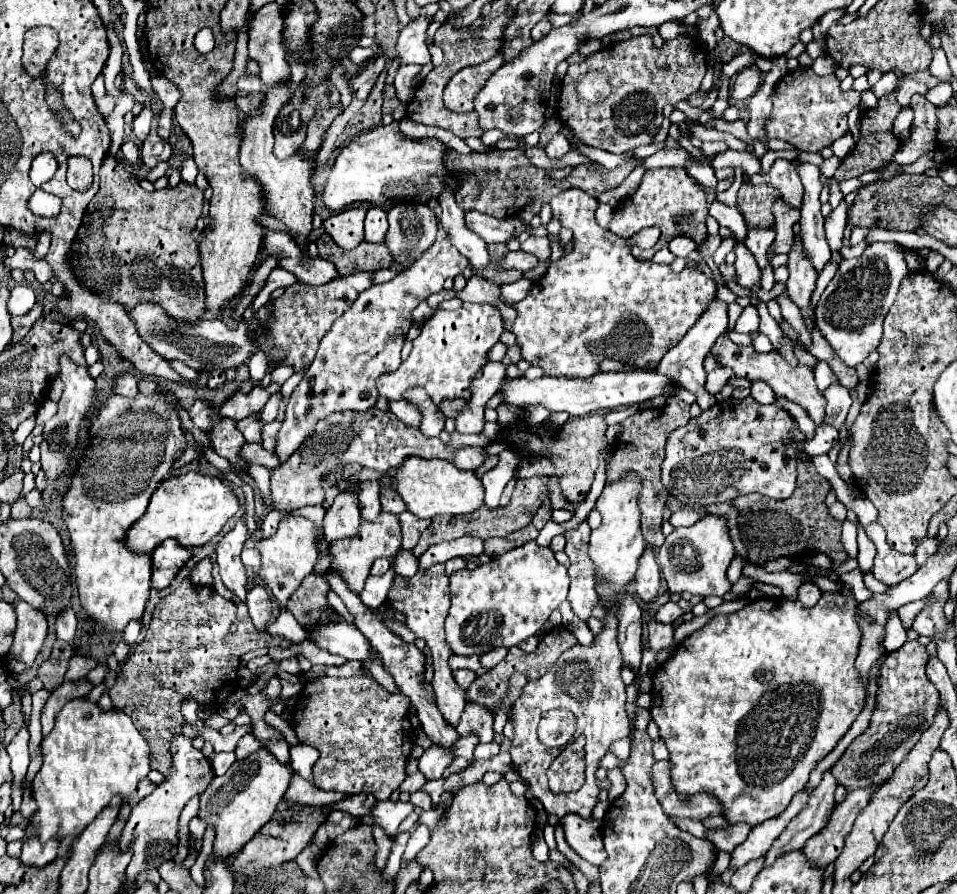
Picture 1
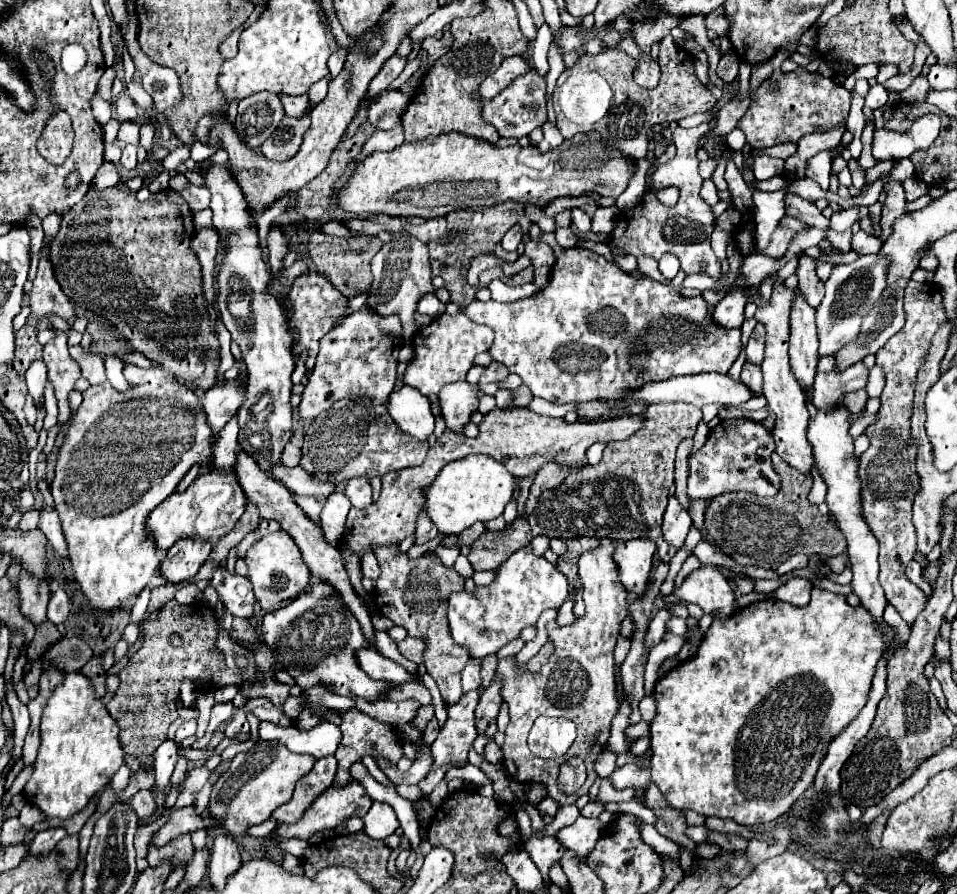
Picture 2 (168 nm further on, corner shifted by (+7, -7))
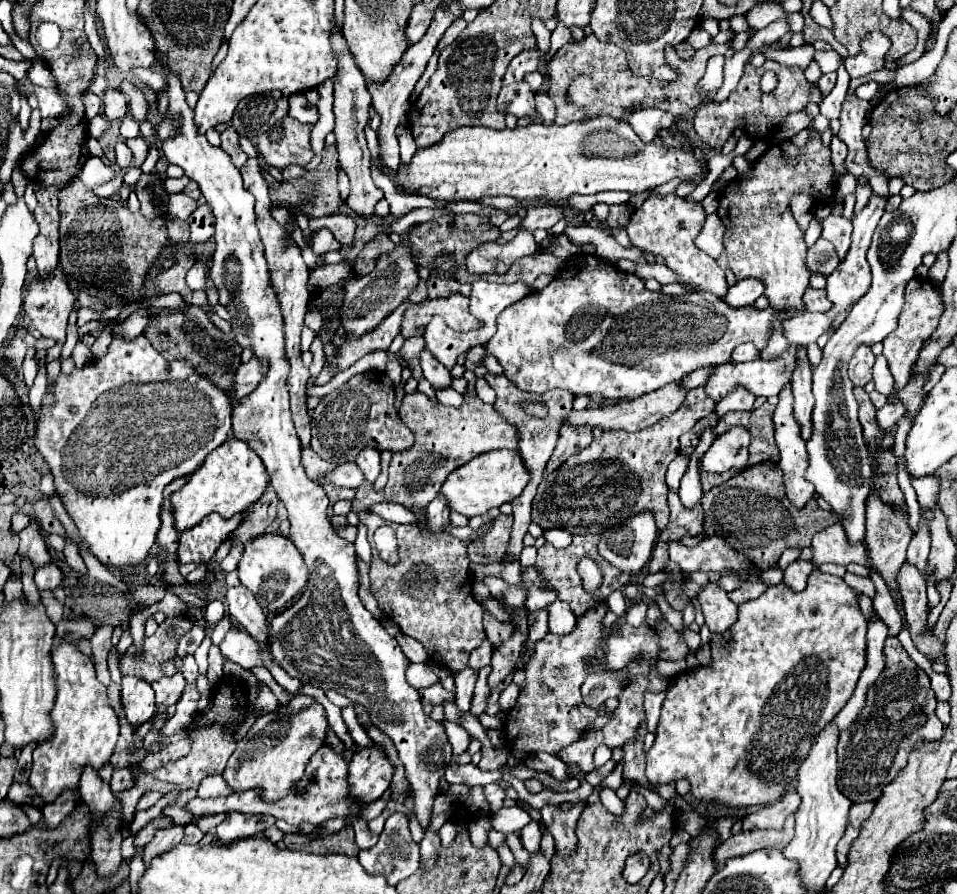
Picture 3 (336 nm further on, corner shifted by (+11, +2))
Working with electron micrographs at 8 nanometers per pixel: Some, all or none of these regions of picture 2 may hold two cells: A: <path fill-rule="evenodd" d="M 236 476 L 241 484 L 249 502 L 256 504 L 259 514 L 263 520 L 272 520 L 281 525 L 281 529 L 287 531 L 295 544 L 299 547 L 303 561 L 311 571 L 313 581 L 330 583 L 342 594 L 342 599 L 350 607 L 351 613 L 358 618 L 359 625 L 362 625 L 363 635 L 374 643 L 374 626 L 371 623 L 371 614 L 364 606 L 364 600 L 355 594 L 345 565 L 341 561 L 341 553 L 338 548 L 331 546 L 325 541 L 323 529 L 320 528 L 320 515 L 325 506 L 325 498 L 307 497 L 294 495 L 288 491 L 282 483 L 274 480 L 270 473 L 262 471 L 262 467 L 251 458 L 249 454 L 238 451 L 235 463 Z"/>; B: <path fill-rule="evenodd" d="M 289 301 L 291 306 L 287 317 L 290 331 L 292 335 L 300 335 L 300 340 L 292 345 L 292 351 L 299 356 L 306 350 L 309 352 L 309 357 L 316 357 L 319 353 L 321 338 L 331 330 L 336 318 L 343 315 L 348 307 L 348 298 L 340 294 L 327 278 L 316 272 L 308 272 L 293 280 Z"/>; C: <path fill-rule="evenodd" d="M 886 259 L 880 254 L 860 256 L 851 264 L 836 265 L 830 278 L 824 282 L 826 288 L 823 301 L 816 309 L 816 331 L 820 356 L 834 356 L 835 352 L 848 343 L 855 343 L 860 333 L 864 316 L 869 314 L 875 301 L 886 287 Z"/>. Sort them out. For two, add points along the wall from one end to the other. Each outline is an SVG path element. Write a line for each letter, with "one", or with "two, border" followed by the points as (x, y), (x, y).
A: two, border (294, 495), (292, 497), (294, 503), (312, 521), (319, 525)
B: one
C: one

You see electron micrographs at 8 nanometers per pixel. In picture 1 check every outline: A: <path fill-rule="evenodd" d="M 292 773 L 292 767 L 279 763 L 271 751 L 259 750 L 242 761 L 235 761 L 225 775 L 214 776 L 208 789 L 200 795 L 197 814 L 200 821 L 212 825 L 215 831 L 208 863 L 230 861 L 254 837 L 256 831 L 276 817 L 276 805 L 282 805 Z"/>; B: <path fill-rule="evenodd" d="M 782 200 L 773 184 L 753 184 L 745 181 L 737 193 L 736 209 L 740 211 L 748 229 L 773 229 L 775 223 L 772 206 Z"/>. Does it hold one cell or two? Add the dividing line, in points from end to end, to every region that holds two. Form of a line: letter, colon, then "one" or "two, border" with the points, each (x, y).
A: one
B: one

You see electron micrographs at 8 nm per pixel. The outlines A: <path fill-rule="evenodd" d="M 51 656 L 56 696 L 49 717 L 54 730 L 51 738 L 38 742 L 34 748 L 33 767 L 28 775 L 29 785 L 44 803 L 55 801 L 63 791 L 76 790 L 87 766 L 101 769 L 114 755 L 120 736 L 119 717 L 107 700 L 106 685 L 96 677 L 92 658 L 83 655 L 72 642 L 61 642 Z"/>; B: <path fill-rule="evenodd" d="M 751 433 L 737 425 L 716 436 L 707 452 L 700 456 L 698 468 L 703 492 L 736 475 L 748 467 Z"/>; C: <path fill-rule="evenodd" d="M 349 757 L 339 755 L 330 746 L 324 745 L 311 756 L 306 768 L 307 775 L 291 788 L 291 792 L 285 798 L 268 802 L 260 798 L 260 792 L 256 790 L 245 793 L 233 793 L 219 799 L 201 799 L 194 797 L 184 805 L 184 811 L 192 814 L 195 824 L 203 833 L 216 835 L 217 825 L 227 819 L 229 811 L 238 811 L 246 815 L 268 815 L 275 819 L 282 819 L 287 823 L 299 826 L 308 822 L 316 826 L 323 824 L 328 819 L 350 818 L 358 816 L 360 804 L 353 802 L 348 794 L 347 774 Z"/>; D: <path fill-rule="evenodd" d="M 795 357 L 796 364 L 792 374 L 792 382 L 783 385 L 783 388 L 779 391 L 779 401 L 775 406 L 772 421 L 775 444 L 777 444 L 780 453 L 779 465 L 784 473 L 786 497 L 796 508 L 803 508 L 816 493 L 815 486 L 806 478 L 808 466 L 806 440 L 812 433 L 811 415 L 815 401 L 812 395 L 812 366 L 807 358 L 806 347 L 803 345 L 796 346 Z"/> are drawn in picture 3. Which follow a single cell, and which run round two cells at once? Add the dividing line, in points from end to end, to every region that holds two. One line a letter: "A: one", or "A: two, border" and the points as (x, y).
A: one
B: two, border (737, 470), (729, 469), (721, 473), (700, 472)
C: two, border (227, 814), (225, 812), (214, 812), (195, 819)
D: two, border (792, 382), (790, 388), (793, 397), (793, 416), (799, 425), (799, 432), (805, 440)

